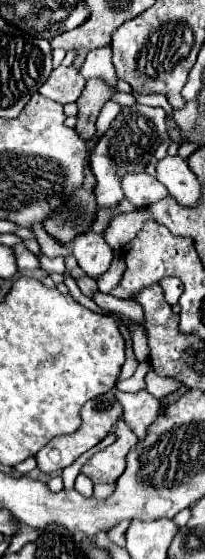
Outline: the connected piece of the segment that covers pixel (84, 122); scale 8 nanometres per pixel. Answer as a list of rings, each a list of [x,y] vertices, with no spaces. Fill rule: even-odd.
[[[87,79],[81,99],[77,99],[79,113],[77,113],[77,123],[75,123],[75,131],[81,135],[81,139],[85,139],[87,147],[95,147],[91,143],[97,143],[95,121],[103,103],[109,99],[111,99],[111,89],[101,79]]]

